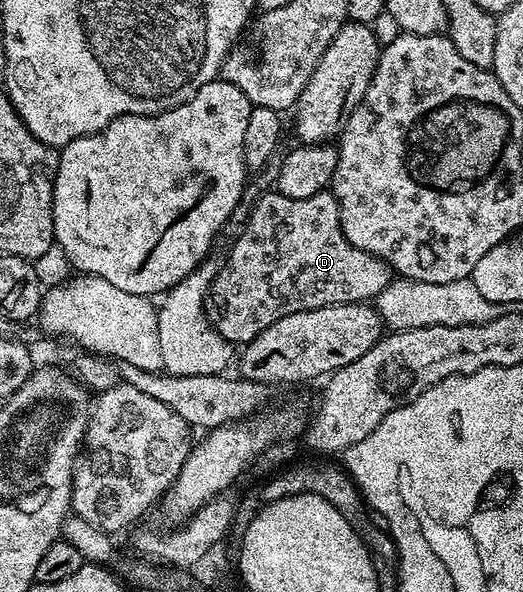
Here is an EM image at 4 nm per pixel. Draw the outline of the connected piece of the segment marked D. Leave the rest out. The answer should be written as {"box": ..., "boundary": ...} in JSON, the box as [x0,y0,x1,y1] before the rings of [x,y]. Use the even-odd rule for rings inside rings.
{"box":[205,189,391,344],"boundary":[[[328,189],[320,190],[315,196],[307,196],[303,200],[295,200],[291,196],[283,196],[276,192],[265,194],[253,206],[253,211],[249,214],[249,219],[245,222],[245,231],[233,242],[233,247],[229,250],[229,255],[218,265],[217,274],[213,278],[213,283],[209,285],[209,292],[205,296],[205,314],[209,318],[209,325],[219,332],[230,344],[244,344],[250,342],[263,328],[275,324],[275,320],[283,320],[283,316],[291,316],[291,312],[307,312],[315,308],[324,306],[334,306],[335,304],[347,304],[348,302],[368,303],[376,299],[377,294],[387,286],[391,280],[389,265],[375,256],[371,252],[363,252],[363,248],[355,248],[345,236],[341,228],[341,217],[337,208],[337,201],[334,200],[332,193]]]}

